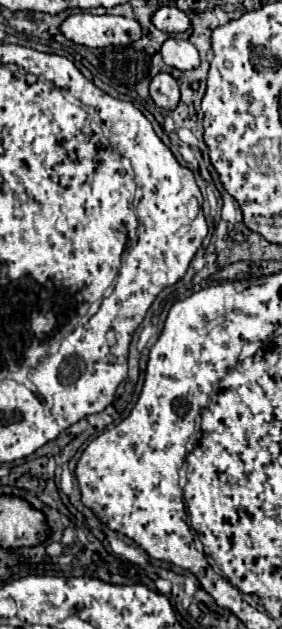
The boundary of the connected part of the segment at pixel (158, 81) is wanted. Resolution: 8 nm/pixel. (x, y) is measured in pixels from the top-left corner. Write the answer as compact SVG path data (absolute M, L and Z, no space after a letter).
M158 73L150 83L150 97L162 109L176 109L180 101L176 79L170 73Z

